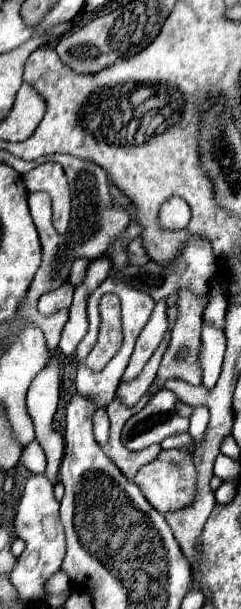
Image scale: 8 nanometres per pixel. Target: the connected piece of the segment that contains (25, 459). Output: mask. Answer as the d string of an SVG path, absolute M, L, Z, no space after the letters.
M36 439L32 443L28 443L28 445L24 445L22 455L20 455L20 463L32 473L44 473L46 457L44 457L44 449L38 445Z

